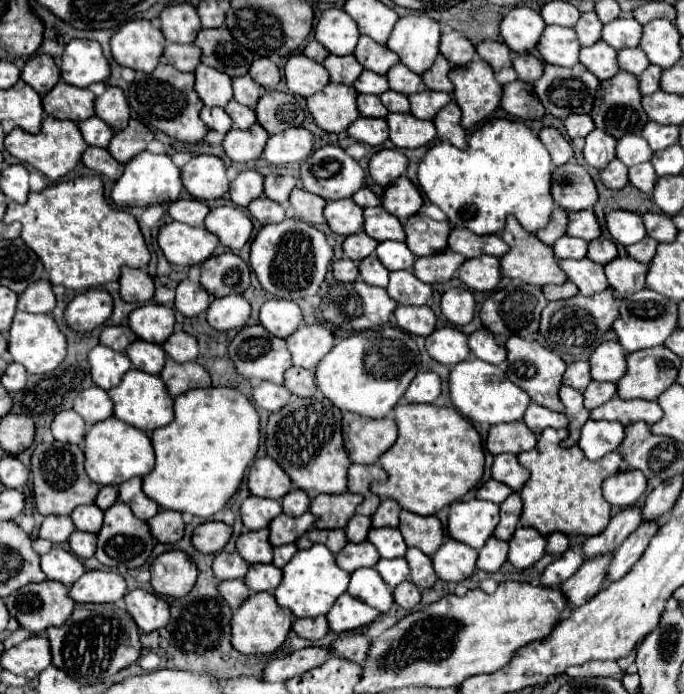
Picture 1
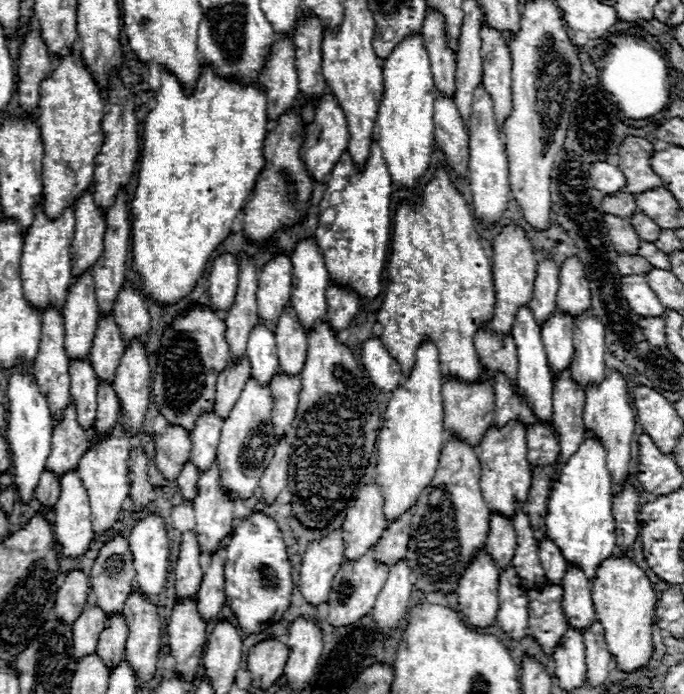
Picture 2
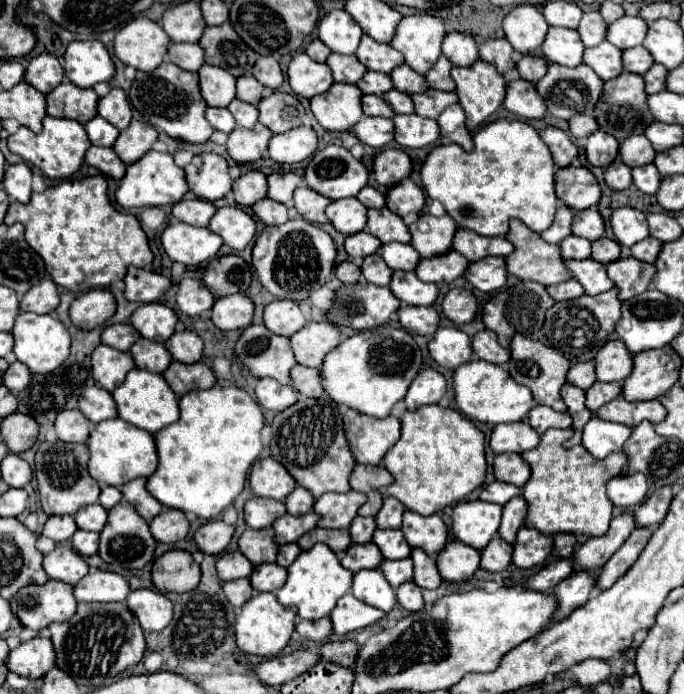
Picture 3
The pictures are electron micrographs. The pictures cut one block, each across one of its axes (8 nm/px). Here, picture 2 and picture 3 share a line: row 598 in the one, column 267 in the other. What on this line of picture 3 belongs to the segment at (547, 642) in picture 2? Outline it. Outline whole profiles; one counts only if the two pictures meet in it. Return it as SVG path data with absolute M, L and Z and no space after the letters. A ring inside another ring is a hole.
M246 528L244 534L238 540L240 552L254 564L264 564L264 562L276 562L276 552L278 544L274 542L274 532L272 528L264 530L252 530Z

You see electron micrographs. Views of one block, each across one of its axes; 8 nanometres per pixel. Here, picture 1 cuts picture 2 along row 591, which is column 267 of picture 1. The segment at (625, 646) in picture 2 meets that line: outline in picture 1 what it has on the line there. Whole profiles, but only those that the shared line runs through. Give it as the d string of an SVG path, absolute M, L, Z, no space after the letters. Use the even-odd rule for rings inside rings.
M270 592L250 594L244 604L232 616L232 646L240 654L272 654L278 650L292 626L292 614L286 608L280 608Z

